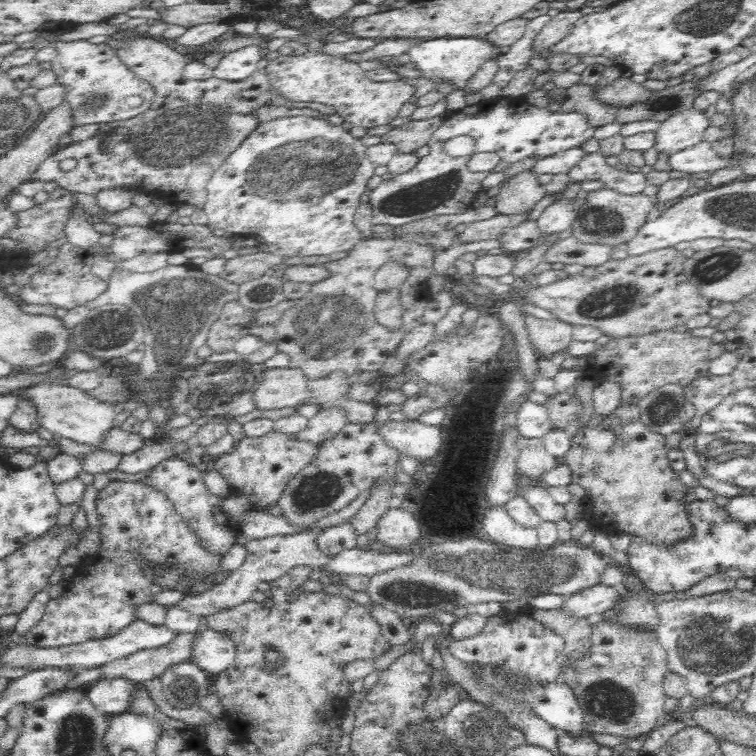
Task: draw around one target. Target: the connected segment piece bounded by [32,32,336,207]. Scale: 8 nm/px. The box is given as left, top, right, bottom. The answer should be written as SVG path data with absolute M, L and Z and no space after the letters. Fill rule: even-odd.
M118 32L115 38L122 38L126 46L115 48L116 56L137 76L147 80L154 87L154 102L148 110L128 120L100 123L95 136L82 142L73 142L68 146L59 146L47 160L32 174L32 180L40 180L47 184L57 184L68 192L93 195L96 197L101 191L122 188L131 185L148 194L166 194L179 203L186 202L190 205L202 207L206 200L206 186L209 178L213 176L212 168L220 168L226 158L238 148L249 133L260 122L254 110L262 106L286 106L288 108L310 108L320 111L323 115L334 114L334 106L318 104L318 102L298 102L288 100L276 92L270 84L266 69L258 69L241 81L225 81L216 77L195 82L190 82L183 75L185 58L171 45L167 45L152 37L143 37L140 34ZM74 159L78 164L74 170L63 172L60 162Z

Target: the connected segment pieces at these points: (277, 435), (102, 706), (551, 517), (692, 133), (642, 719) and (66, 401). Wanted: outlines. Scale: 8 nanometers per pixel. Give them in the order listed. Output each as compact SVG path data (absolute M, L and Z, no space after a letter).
M274 430L259 438L246 437L236 444L235 451L215 458L211 468L217 470L226 480L230 492L244 494L255 509L274 506L286 483L300 472L314 458L320 444L298 441L296 436Z
M124 677L98 680L87 696L100 713L118 715L129 711L136 687L137 684Z
M542 483L537 486L521 486L518 493L527 500L543 521L555 523L566 516L564 505L556 504L547 486Z
M682 110L678 114L674 114L662 122L660 127L655 131L655 146L654 148L659 153L659 159L673 156L675 153L681 152L686 148L695 146L698 142L704 140L705 131L710 126L704 110Z
M618 621L598 622L591 633L591 648L588 654L563 670L561 682L576 696L584 713L585 730L589 733L624 736L626 740L645 737L656 727L658 718L664 715L667 695L663 690L664 676L668 674L667 655L658 643L655 632L638 632L635 628L624 628Z
M38 383L28 390L18 394L20 398L30 398L36 405L39 426L50 431L60 438L70 439L78 444L88 444L92 448L100 449L105 433L113 428L114 412L112 405L102 402L88 395L83 390L74 388L68 384Z

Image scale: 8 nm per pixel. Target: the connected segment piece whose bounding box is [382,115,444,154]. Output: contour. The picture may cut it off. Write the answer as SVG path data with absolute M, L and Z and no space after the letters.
M438 115L434 118L409 121L389 130L382 136L382 142L392 143L398 148L398 153L411 154L426 146L433 138L434 132L442 126L444 118Z

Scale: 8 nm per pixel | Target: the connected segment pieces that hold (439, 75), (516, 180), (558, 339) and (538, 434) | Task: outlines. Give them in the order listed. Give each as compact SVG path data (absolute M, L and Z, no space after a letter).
M433 38L419 40L409 50L411 61L423 76L433 80L435 84L450 83L452 92L444 97L443 108L447 110L462 110L467 108L464 99L464 86L474 76L474 73L488 60L495 59L499 54L497 48L484 38Z
M526 170L502 182L502 188L496 197L497 213L510 216L529 214L539 200L547 194L538 179L538 175Z
M522 311L526 330L534 350L539 355L550 358L551 355L564 350L572 342L573 328L571 324L556 318L540 319Z
M523 399L515 412L516 425L520 437L542 439L552 429L552 423L544 404Z

